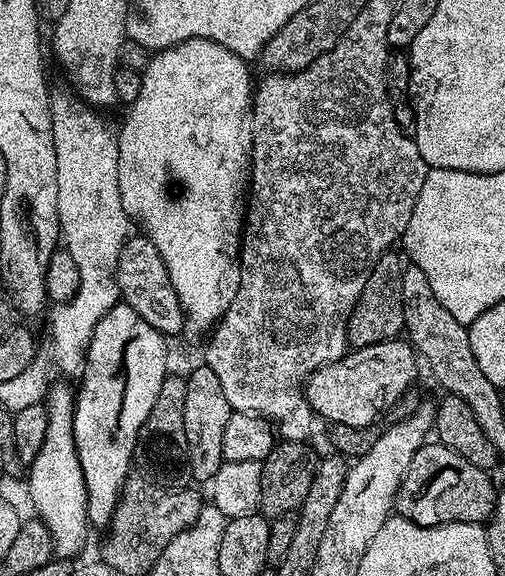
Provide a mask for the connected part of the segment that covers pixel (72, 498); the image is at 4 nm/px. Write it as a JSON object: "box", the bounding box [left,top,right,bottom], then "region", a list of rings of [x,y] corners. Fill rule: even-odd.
{"box":[27,382,88,560],"region":[[[53,382],[48,388],[46,408],[48,424],[42,449],[38,457],[27,468],[28,495],[32,498],[35,514],[46,525],[52,538],[52,550],[55,558],[75,560],[75,555],[88,543],[88,494],[86,481],[82,477],[82,465],[74,445],[73,423],[76,396],[73,388],[64,383]]]}

